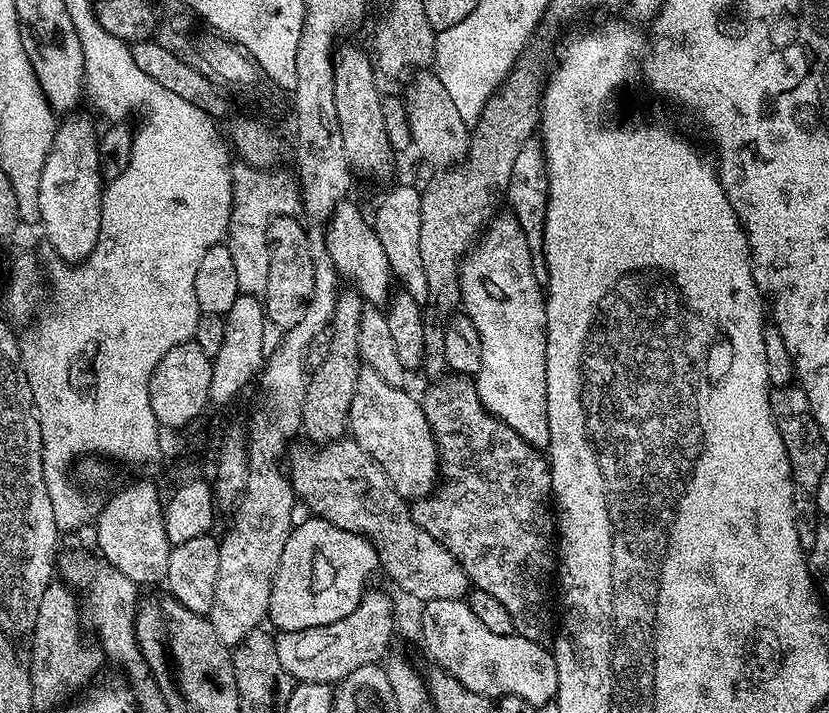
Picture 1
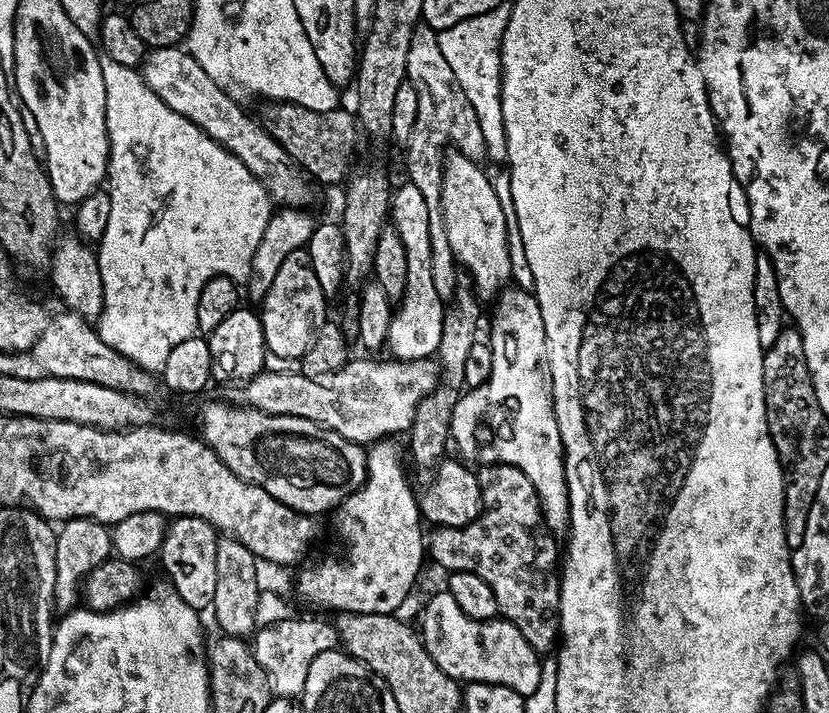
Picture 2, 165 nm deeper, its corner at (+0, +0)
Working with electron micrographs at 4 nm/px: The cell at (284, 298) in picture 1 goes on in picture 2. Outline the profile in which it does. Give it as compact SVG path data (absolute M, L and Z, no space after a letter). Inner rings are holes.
M297 250L286 254L286 262L282 262L278 275L274 277L274 282L262 301L261 308L264 309L259 309L258 312L269 353L280 360L299 361L306 350L310 350L317 330L325 324L327 316L324 315L328 312L328 304L329 297L324 295L322 286L318 283L307 251Z

